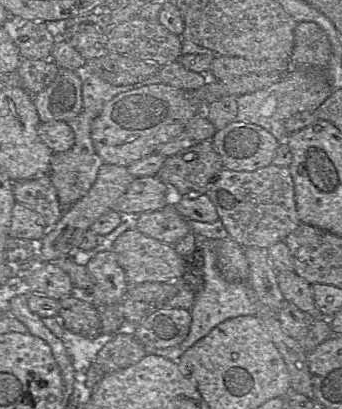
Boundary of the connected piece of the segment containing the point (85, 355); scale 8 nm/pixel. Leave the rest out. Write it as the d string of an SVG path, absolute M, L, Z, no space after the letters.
M65 330L61 338L75 369L75 380L84 384L87 371L95 362L98 352L112 339L114 334L100 333L94 337L83 337Z

